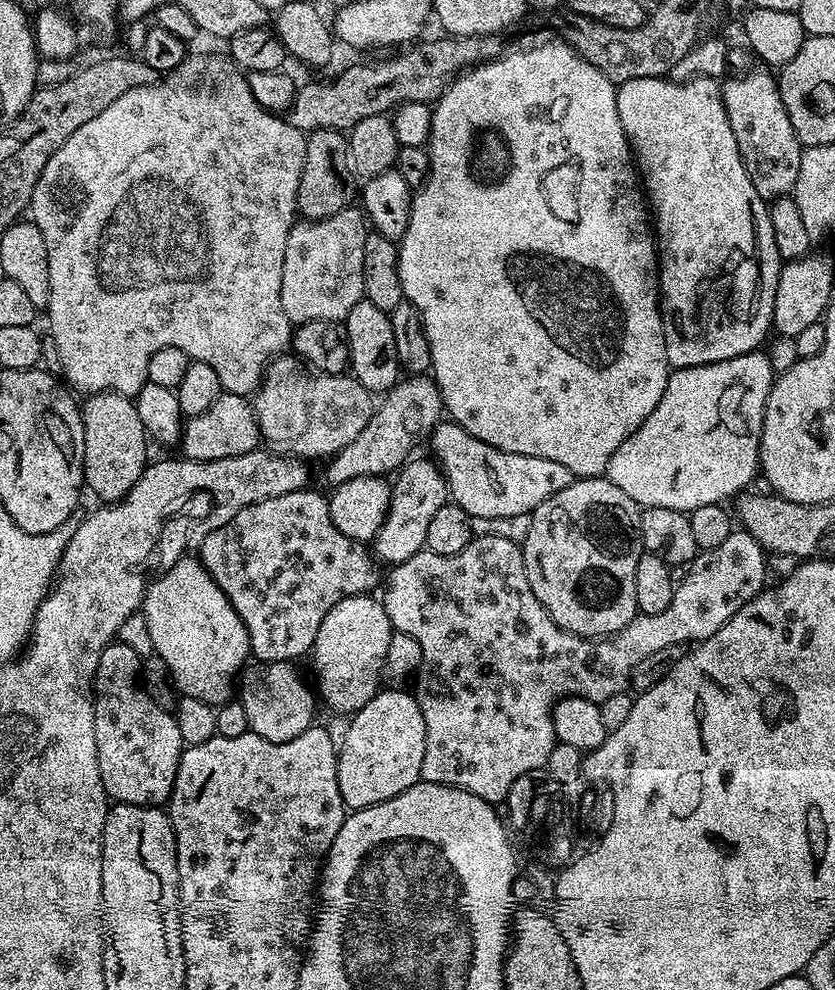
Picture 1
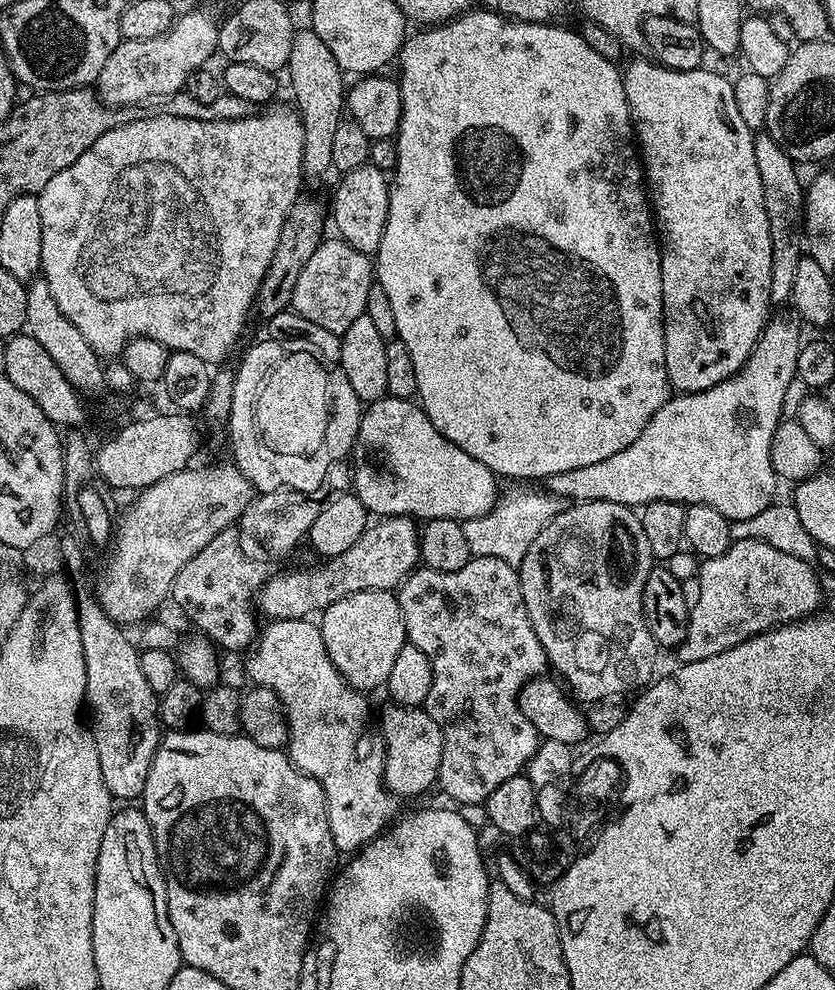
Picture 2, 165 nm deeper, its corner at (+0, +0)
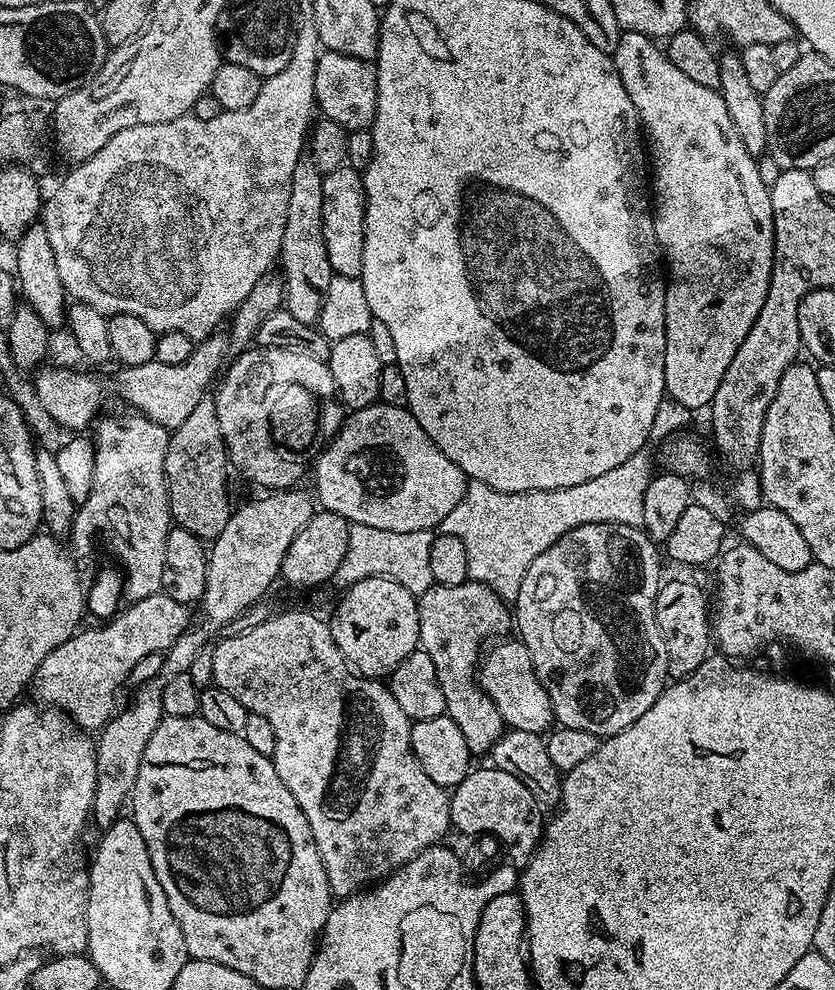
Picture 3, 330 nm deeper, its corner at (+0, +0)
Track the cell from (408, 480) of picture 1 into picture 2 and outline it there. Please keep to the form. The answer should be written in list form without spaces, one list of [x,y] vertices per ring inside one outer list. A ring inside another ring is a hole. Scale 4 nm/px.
[[[388,516],[369,525],[349,550],[323,561],[322,566],[272,575],[257,597],[259,611],[272,620],[301,620],[318,614],[350,594],[393,591],[415,571],[420,557],[419,529],[409,516]]]

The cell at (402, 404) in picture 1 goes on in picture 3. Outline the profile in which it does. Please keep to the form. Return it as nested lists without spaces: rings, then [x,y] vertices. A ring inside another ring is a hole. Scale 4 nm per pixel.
[[[293,486],[283,490],[272,490],[260,494],[257,500],[235,509],[226,522],[222,534],[211,541],[206,552],[204,577],[206,586],[198,601],[200,616],[204,621],[189,628],[170,645],[164,653],[162,670],[154,678],[135,689],[128,708],[121,707],[112,719],[99,729],[96,745],[96,789],[92,803],[91,819],[106,829],[121,815],[120,807],[125,807],[131,797],[132,787],[138,778],[138,766],[142,762],[142,750],[150,742],[150,734],[164,719],[162,710],[162,690],[170,678],[178,674],[192,672],[192,663],[200,656],[200,651],[208,644],[208,639],[223,624],[236,620],[251,604],[256,604],[268,592],[268,587],[280,576],[282,558],[290,550],[290,542],[310,522],[314,511],[314,496],[311,491],[303,492],[303,487]]]

